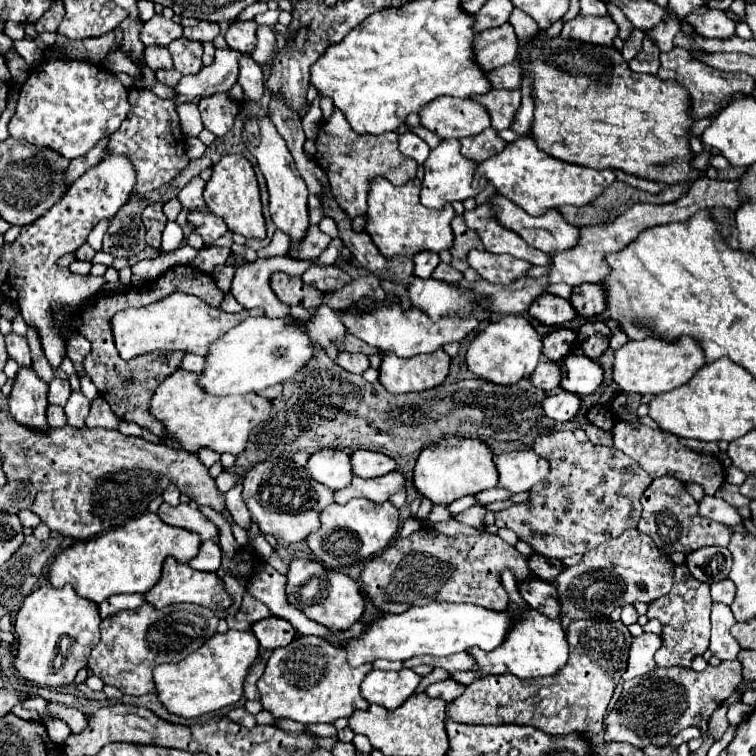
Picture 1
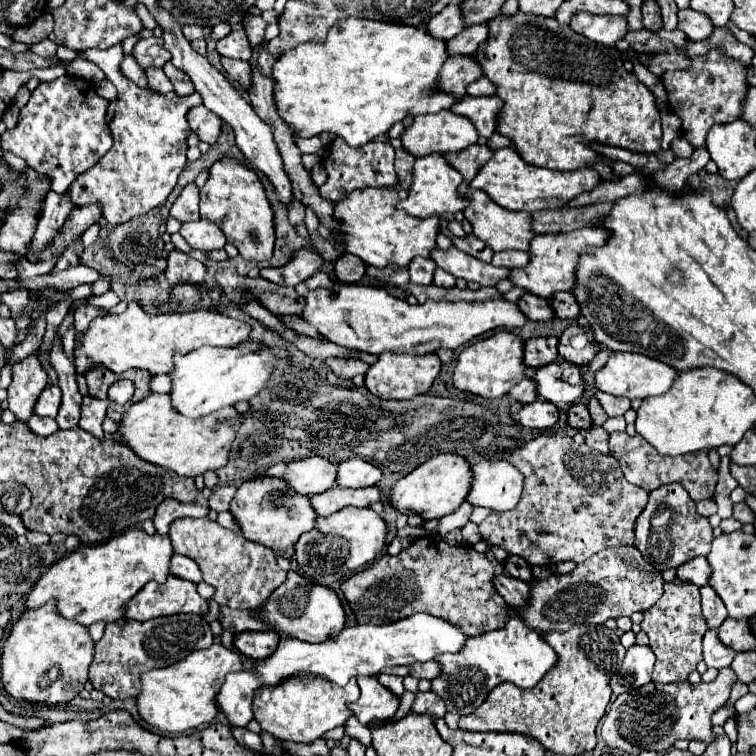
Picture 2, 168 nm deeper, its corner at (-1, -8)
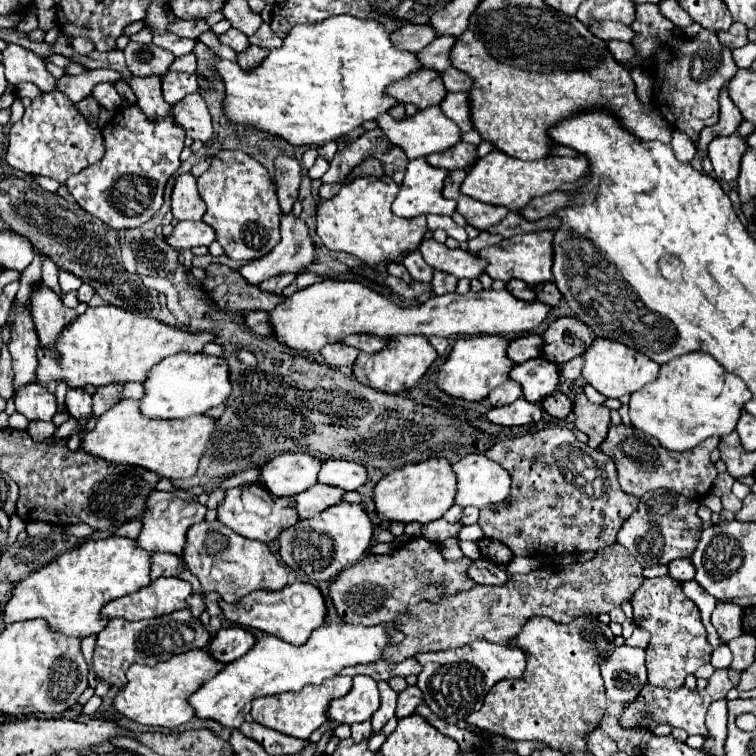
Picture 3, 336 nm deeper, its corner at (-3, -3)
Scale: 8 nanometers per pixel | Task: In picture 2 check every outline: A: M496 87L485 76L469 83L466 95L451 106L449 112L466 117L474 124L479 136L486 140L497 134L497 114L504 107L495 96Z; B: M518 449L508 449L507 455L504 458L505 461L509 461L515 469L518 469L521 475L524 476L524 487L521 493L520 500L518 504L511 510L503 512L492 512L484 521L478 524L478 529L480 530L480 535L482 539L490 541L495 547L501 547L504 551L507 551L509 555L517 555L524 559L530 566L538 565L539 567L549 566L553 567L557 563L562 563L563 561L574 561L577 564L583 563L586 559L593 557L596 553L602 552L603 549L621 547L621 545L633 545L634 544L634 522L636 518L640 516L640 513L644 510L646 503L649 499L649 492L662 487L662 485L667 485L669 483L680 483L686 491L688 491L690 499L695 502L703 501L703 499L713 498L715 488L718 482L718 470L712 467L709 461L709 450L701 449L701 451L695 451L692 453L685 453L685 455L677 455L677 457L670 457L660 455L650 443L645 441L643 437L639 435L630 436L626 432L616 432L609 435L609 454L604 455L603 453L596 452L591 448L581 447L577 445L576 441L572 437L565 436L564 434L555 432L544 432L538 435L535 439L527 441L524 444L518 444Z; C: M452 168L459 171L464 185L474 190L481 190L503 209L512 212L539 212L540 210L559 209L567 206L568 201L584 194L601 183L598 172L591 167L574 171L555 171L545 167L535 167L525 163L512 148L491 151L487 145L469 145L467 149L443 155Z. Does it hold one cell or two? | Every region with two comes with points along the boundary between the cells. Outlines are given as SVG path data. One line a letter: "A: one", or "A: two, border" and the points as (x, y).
A: two, border (466, 94), (480, 95), (494, 95)
B: two, border (609, 454), (619, 463), (621, 473), (629, 482), (637, 484), (648, 492)
C: two, border (493, 152), (492, 156), (477, 171), (468, 185)

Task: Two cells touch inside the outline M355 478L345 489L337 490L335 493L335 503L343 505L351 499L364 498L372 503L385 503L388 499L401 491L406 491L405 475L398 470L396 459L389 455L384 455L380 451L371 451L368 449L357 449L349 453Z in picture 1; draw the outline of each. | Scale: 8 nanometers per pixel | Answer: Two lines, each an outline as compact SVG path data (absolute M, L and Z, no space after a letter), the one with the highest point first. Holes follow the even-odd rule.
M357 449L349 453L353 473L356 477L371 479L387 475L398 468L396 459L384 455L380 451Z
M396 469L387 475L363 479L356 477L345 489L337 490L335 503L343 505L351 499L364 498L372 503L385 503L388 499L401 491L406 491L405 475Z

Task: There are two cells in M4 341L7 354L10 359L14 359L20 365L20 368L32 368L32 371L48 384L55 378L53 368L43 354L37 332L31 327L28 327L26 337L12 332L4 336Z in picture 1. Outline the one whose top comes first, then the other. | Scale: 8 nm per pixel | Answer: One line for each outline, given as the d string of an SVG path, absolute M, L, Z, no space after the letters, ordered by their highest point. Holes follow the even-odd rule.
M28 327L26 339L32 358L32 371L34 371L40 379L44 379L45 383L49 384L53 378L55 378L55 375L53 375L53 368L51 368L45 354L43 354L41 341L39 340L37 332L31 327Z
M12 332L4 336L4 341L10 359L14 359L20 368L32 368L32 358L26 337Z

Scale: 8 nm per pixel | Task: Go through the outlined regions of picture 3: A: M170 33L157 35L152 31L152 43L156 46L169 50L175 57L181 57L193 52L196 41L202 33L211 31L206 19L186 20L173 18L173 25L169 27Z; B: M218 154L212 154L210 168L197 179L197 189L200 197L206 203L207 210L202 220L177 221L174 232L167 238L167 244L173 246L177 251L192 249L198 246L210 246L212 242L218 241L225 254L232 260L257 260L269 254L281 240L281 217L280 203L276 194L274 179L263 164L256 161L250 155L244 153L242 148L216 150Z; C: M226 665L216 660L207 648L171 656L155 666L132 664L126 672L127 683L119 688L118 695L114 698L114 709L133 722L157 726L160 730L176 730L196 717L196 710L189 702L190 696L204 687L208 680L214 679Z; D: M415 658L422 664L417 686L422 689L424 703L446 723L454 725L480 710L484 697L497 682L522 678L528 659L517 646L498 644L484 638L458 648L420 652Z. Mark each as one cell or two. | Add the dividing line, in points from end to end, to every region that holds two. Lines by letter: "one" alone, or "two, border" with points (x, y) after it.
A: two, border (170, 33), (173, 32), (178, 36), (190, 37), (195, 41)
B: two, border (201, 220), (205, 221), (213, 229), (215, 240)
C: one
D: one

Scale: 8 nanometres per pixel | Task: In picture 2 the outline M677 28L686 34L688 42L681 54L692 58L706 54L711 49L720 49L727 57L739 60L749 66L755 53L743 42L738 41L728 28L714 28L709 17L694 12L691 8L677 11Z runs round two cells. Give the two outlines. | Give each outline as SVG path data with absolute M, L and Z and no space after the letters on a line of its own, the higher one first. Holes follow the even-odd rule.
M691 8L677 11L677 28L686 34L689 41L700 42L714 31L714 25L703 13L694 12Z
M714 28L711 36L700 42L688 40L685 48L680 52L692 58L695 55L706 54L706 52L710 52L714 48L720 49L725 56L733 57L733 59L746 64L746 66L749 66L752 58L755 57L752 49L747 44L738 41L736 36L733 35L733 32L728 28Z

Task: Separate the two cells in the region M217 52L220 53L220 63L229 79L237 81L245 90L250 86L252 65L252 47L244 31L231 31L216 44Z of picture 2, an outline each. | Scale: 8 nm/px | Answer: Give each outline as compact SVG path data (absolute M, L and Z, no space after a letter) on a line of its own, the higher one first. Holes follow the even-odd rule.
M231 31L223 39L219 39L216 44L217 52L221 56L230 59L239 59L250 62L252 59L252 47L248 42L248 37L244 31Z
M221 56L220 63L222 71L226 72L229 79L237 81L244 90L250 86L253 69L250 62Z

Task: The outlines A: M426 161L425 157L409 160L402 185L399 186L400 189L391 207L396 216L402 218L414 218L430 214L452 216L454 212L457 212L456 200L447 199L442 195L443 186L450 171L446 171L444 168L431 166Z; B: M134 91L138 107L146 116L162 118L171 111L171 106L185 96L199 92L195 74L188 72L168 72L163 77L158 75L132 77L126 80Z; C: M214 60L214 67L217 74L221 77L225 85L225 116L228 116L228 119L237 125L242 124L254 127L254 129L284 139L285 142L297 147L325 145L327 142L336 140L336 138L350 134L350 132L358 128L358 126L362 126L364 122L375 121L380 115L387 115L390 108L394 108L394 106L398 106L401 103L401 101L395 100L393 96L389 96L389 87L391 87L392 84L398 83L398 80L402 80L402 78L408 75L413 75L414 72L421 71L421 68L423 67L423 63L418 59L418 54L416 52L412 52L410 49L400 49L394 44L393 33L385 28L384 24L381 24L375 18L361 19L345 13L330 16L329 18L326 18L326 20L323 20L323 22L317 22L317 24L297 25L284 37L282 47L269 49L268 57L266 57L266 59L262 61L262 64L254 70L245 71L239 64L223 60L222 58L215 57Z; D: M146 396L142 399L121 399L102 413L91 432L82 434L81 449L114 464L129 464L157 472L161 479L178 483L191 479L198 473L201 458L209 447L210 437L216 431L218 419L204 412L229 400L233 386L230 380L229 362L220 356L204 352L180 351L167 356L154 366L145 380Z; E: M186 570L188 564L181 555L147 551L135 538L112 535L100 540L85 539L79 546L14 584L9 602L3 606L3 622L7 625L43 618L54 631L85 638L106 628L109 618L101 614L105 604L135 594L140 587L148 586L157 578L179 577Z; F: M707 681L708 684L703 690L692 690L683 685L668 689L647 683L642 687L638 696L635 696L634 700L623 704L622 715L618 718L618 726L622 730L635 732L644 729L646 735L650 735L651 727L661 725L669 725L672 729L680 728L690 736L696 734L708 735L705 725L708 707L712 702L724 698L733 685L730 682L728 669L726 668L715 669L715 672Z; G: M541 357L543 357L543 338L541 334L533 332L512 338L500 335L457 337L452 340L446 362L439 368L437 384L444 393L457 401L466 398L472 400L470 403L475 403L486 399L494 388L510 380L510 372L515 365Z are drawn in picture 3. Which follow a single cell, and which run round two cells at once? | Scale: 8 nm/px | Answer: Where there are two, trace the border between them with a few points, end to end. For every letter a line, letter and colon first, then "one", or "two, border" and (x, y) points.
A: one
B: two, border (162, 77), (162, 97), (170, 107)
C: one
D: two, border (138, 400), (140, 410), (149, 417), (181, 418), (195, 413), (203, 414)
E: two, border (153, 553), (150, 566), (150, 577), (153, 580)
F: one
G: two, border (511, 338), (506, 348), (506, 353), (514, 365)

